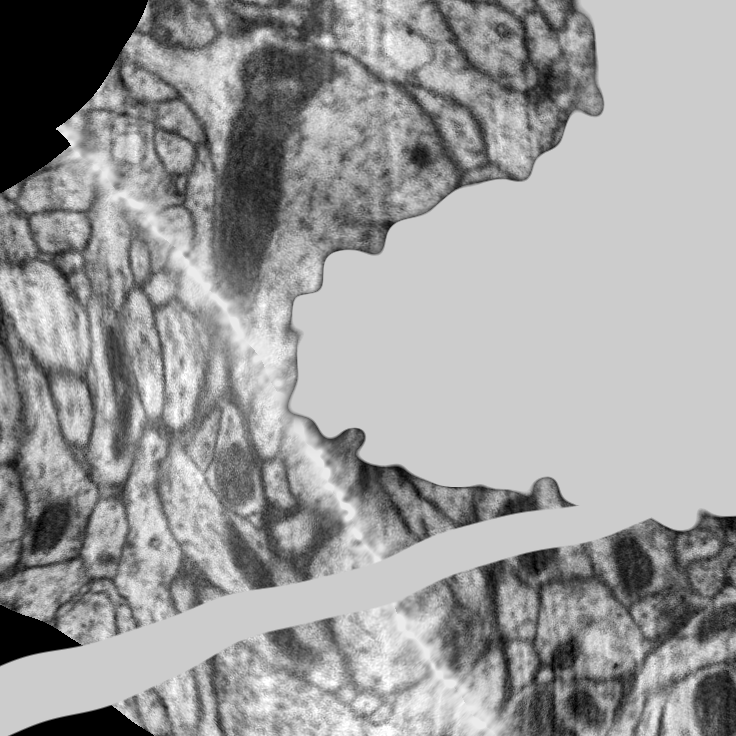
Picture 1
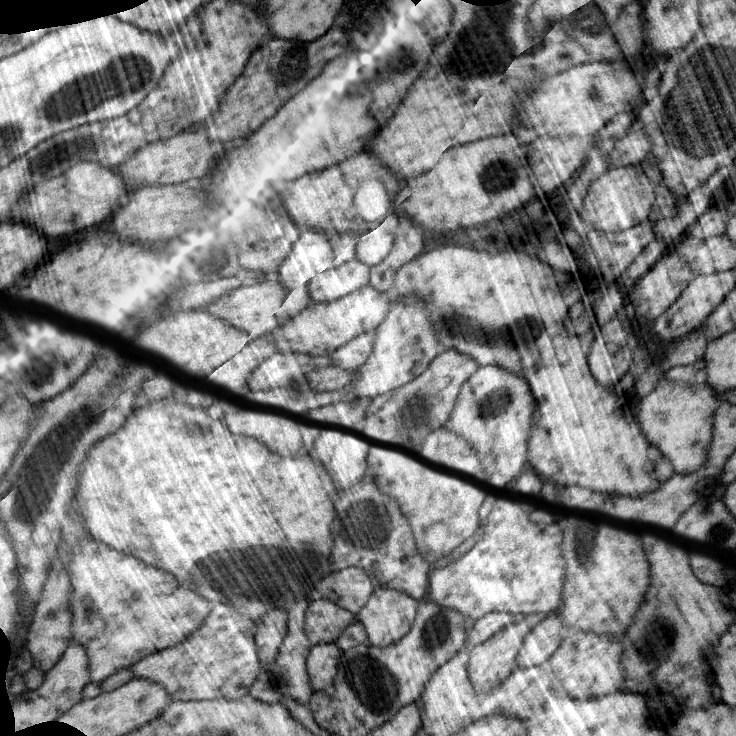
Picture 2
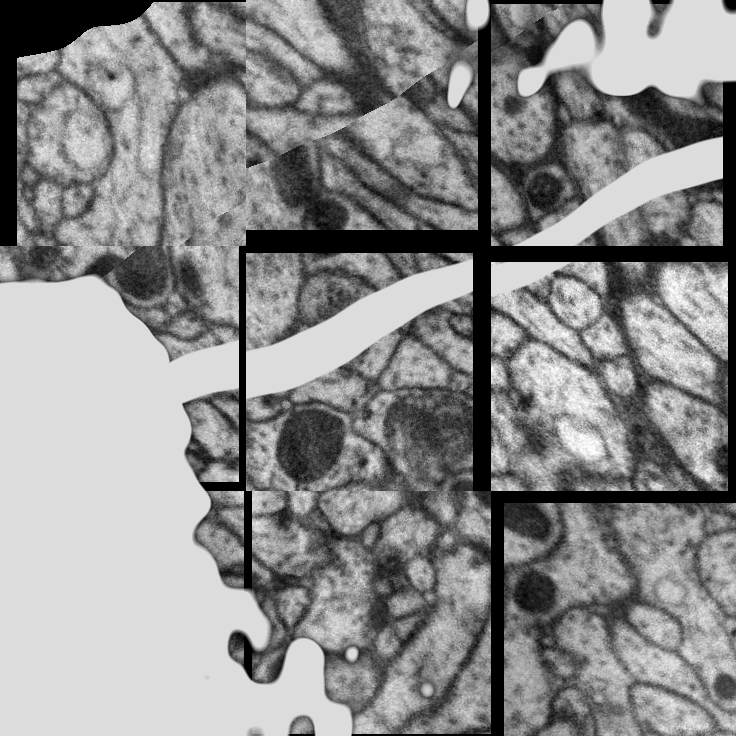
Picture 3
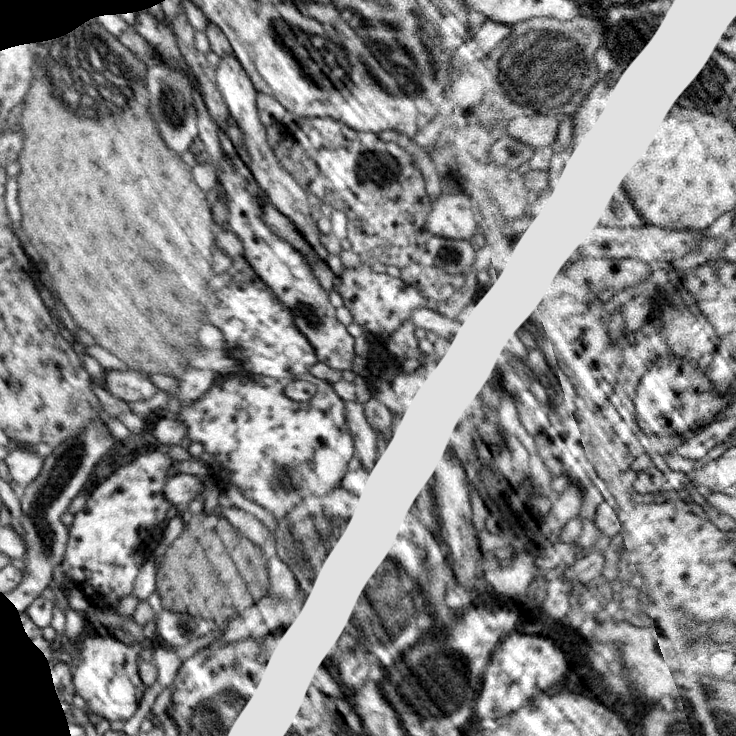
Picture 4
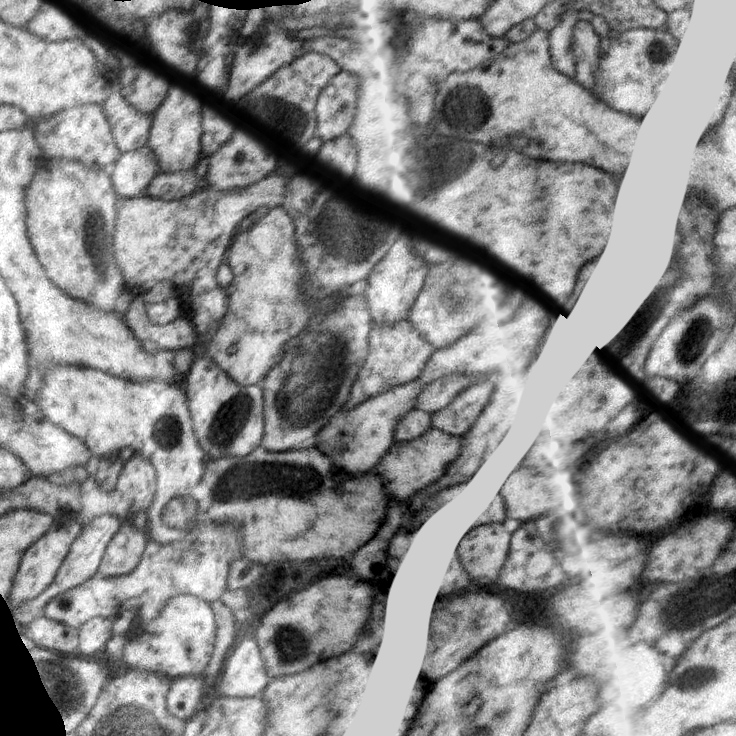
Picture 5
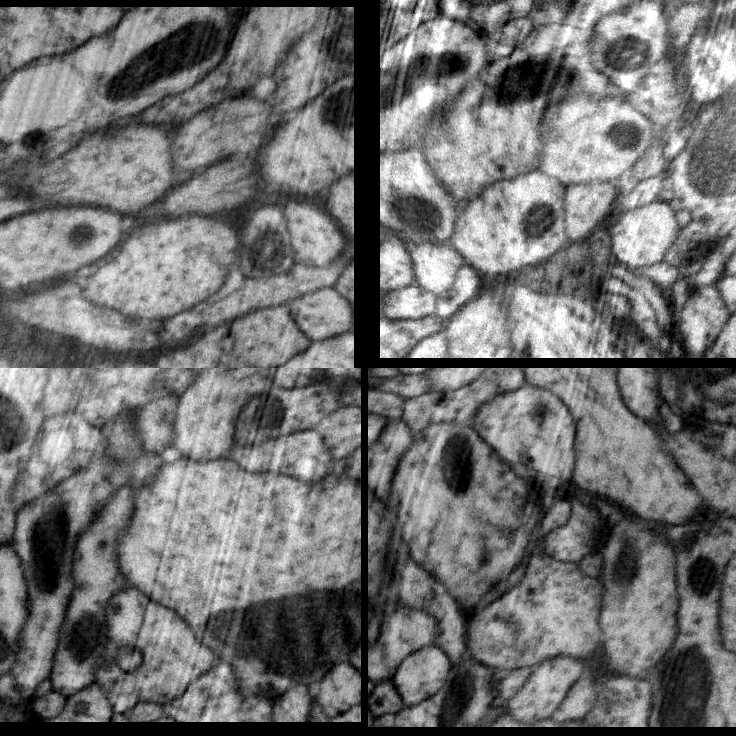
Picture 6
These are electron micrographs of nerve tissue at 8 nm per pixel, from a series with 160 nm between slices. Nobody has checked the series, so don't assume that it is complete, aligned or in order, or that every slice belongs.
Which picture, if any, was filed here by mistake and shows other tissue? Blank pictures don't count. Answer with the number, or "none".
4

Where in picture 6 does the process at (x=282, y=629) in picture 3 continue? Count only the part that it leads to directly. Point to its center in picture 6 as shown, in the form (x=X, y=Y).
(x=579, y=702)

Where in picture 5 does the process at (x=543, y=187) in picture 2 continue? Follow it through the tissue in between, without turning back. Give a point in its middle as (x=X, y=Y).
(x=243, y=674)

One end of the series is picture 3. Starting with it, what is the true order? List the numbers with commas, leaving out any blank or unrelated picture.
3, 5, 2, 6, 1

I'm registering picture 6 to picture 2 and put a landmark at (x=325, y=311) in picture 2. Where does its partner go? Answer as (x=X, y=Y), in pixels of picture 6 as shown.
(x=389, y=326)

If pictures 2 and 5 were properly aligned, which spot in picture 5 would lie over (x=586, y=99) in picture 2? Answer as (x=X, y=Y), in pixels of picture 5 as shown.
(x=248, y=724)

